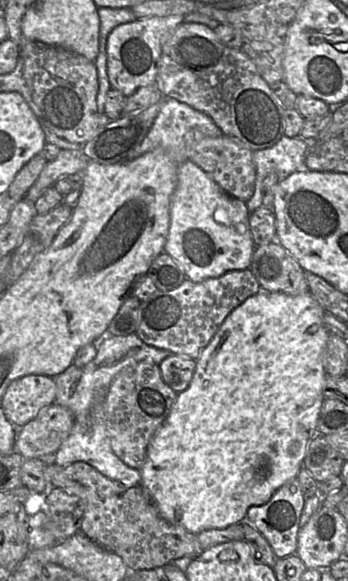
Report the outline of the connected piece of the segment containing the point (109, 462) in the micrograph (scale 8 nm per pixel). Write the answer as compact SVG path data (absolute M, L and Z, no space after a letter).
M135 333L127 336L105 335L97 343L97 355L84 367L71 364L64 372L52 377L56 383L55 404L69 409L74 418L73 427L56 454L54 464L67 466L85 462L109 479L127 486L141 485L139 470L121 461L111 448L105 423L104 404L114 378L124 368L141 361L159 364L172 353L145 344Z

